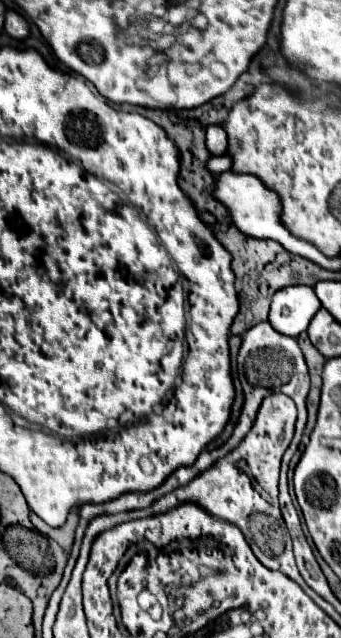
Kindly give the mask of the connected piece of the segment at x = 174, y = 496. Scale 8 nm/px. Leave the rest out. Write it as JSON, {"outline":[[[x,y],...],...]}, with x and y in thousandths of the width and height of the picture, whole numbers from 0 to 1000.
{"outline":[[[836,618],[783,621],[754,646],[742,671],[701,693],[701,699],[683,708],[642,718],[619,734],[595,737],[543,762],[525,762],[490,777],[472,777],[466,784],[455,784],[449,799],[455,803],[490,799],[490,793],[519,793],[525,787],[595,787],[595,793],[607,793],[619,806],[630,806],[636,812],[672,812],[672,818],[689,818],[689,824],[701,824],[742,868],[777,890],[830,897],[906,931],[912,922],[894,915],[894,909],[871,893],[859,859],[853,859],[853,840],[842,834],[836,815],[818,799],[818,784],[812,784],[818,727],[824,727],[830,708],[842,705],[859,687],[865,655],[871,655],[871,643],[853,624],[842,624]]]}

